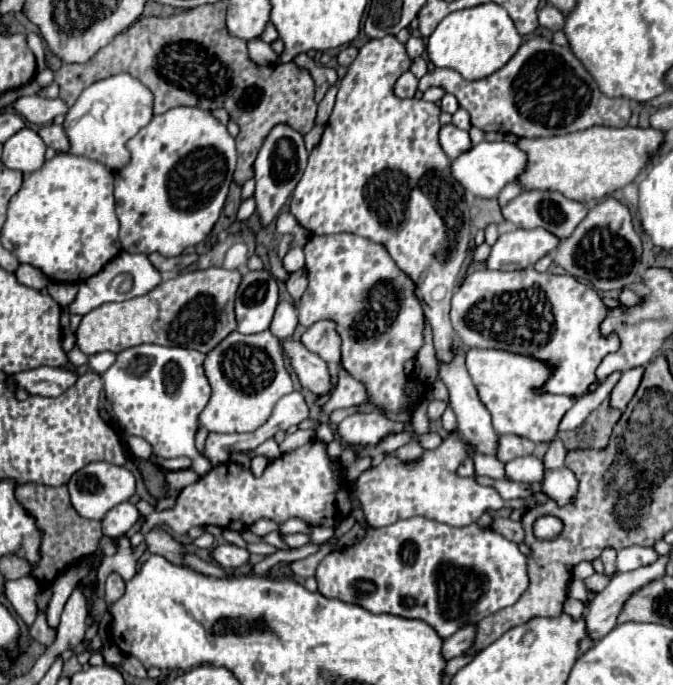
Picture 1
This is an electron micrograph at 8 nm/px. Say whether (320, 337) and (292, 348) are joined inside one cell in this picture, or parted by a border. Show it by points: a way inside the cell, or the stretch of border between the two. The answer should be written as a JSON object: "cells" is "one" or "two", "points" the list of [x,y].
{"cells":"two","points":[[300,341],[307,350],[310,350],[313,354],[318,354],[327,363],[331,390]]}

